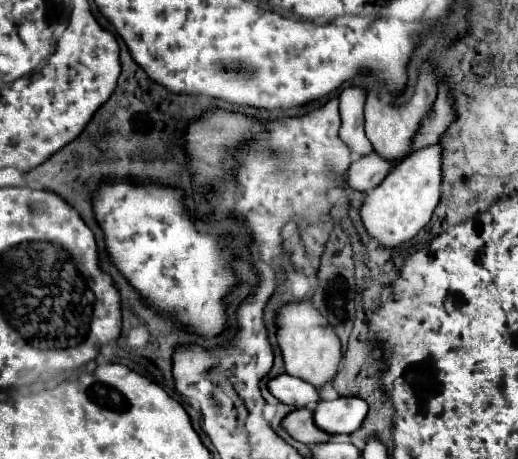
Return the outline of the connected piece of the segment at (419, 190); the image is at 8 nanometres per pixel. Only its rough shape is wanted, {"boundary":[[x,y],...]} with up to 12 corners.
{"boundary":[[440,143],[368,192],[360,218],[384,248],[410,242],[440,200]]}

